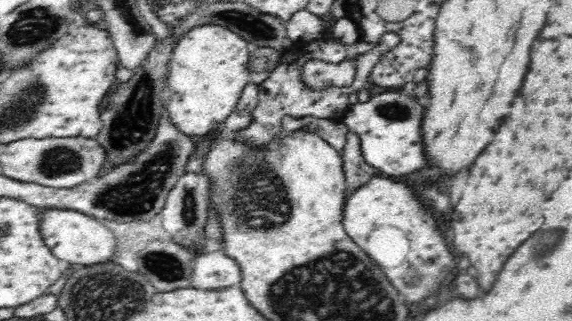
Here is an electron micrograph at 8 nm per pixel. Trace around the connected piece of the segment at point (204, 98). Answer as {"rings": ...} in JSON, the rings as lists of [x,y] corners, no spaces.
{"rings":[[[204,21],[183,32],[168,56],[164,91],[171,115],[183,132],[201,136],[222,127],[250,83],[252,51],[253,45],[245,36],[222,24]]]}

